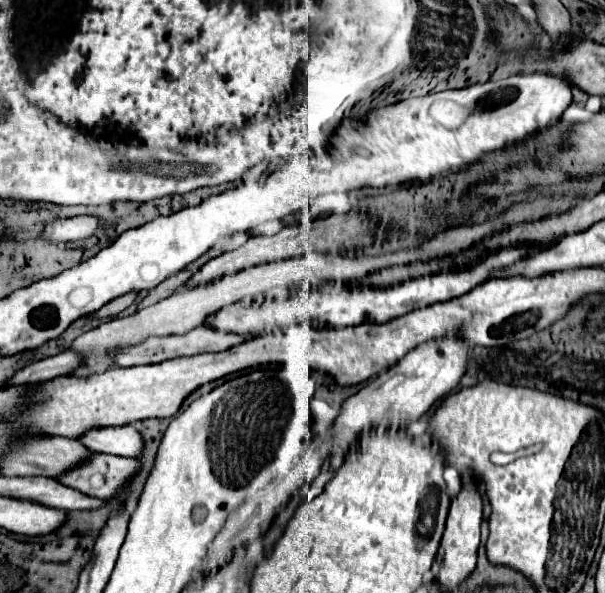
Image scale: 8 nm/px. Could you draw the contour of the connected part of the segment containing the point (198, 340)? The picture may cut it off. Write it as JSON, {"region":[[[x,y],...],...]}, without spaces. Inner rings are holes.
{"region":[[[196,327],[186,335],[168,335],[154,337],[144,341],[138,347],[120,351],[116,357],[116,365],[132,367],[132,365],[150,365],[160,363],[172,357],[186,357],[198,353],[216,353],[230,349],[238,341],[248,341],[252,337],[232,337],[232,333],[212,333],[212,329]]]}

